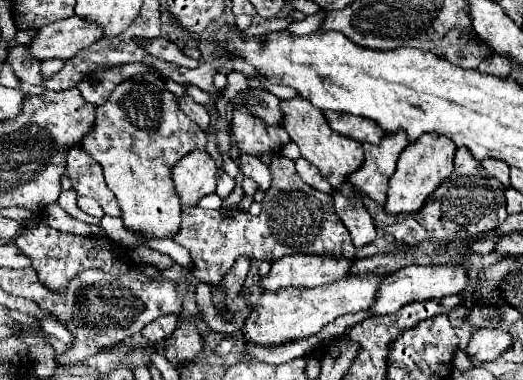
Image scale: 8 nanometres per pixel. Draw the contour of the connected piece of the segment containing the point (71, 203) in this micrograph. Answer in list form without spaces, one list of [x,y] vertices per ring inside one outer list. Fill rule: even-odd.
[[[67,189],[67,191],[63,191],[61,197],[57,199],[57,203],[59,203],[71,217],[81,219],[81,221],[85,221],[85,223],[95,223],[93,217],[89,217],[87,213],[83,213],[83,211],[79,209],[79,205],[77,205],[77,191],[75,191],[75,189]]]

